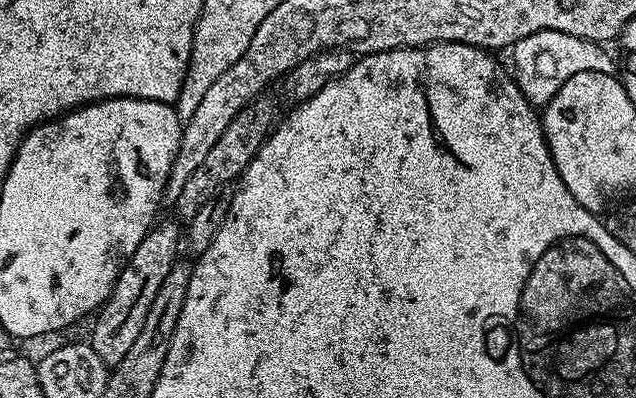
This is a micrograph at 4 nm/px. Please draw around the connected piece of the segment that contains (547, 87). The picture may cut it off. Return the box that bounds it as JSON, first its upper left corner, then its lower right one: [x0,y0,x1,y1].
[509,31,617,107]

